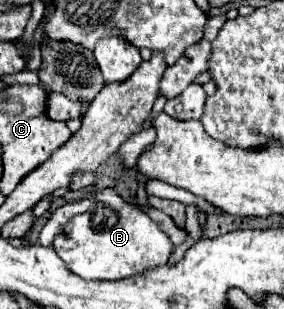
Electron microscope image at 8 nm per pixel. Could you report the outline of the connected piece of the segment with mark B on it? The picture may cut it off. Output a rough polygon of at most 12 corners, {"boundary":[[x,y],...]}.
{"boundary":[[112,188],[56,252],[84,280],[164,266],[164,232]]}

